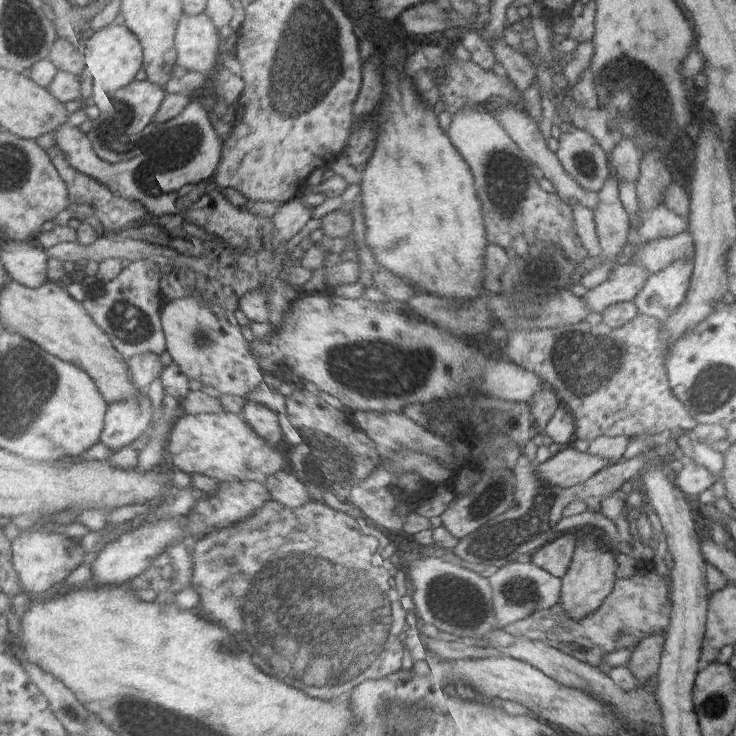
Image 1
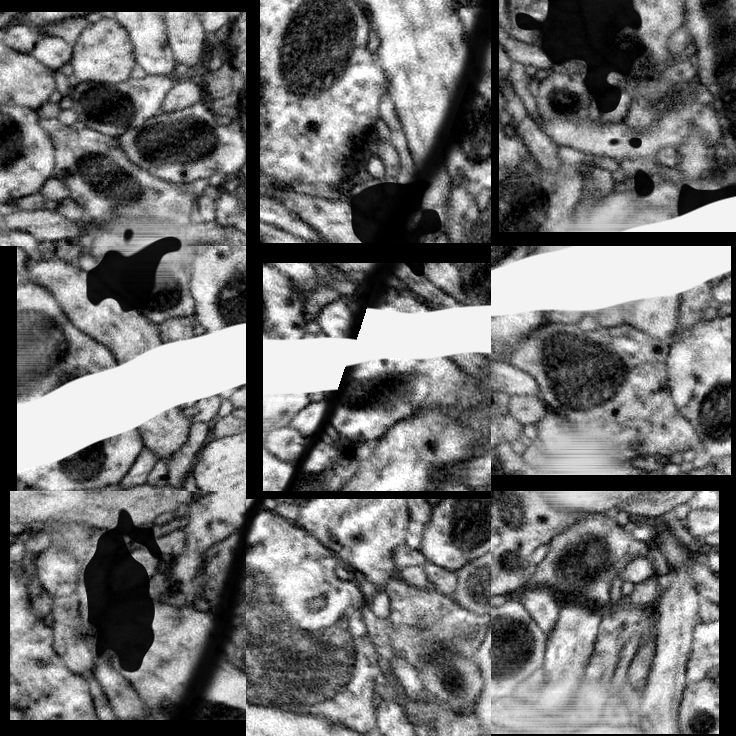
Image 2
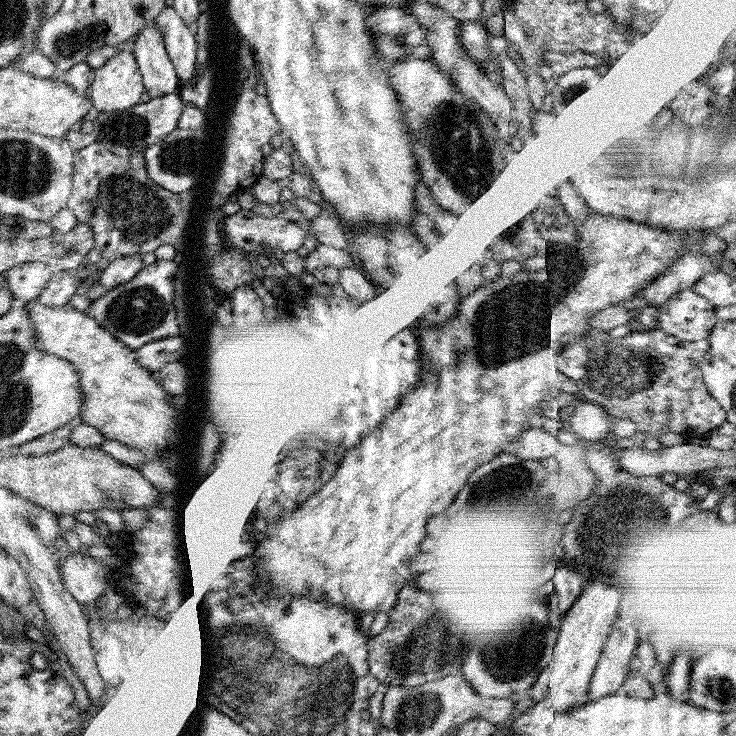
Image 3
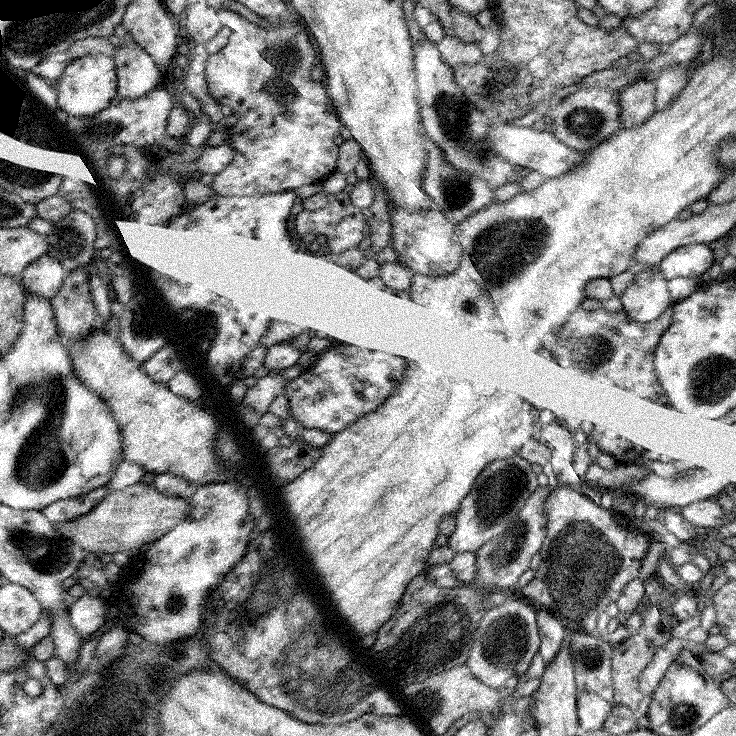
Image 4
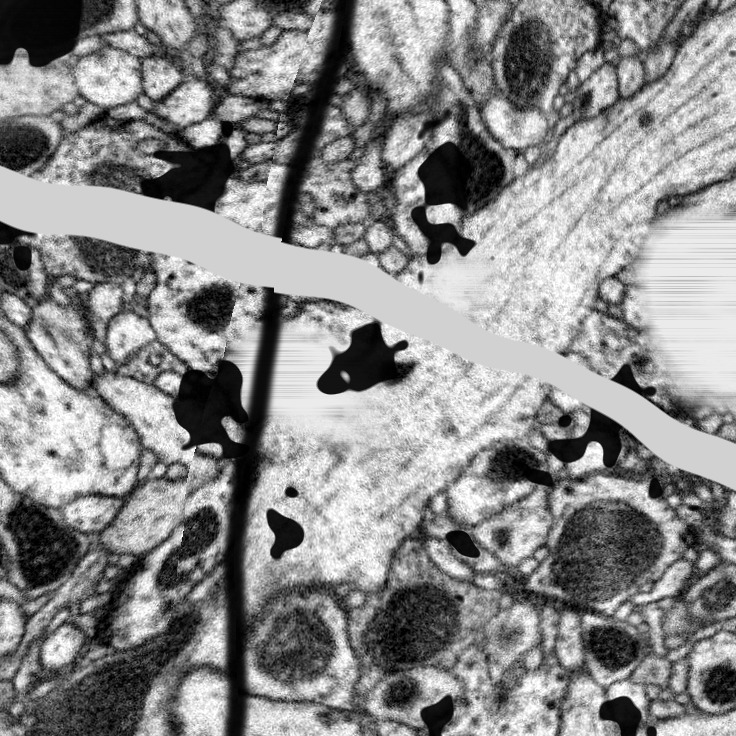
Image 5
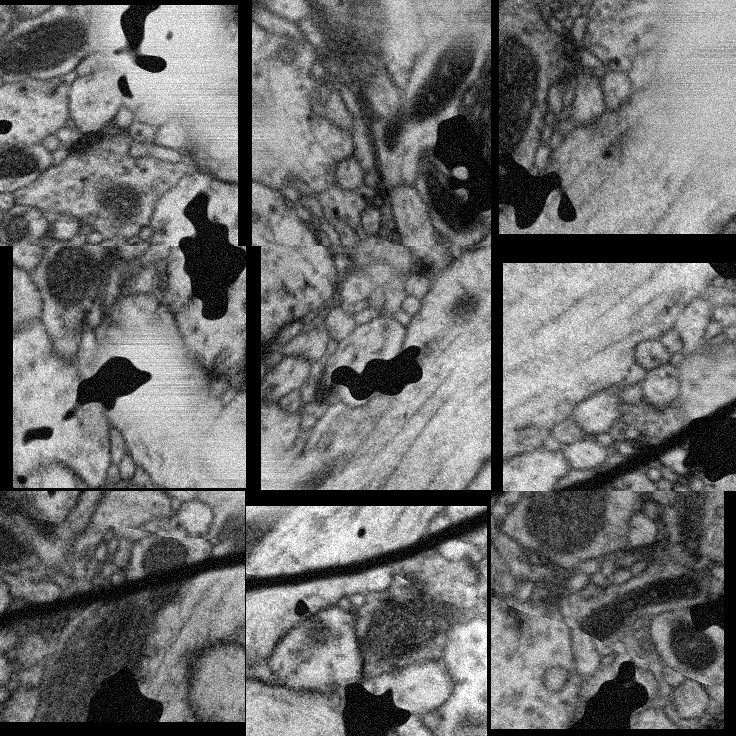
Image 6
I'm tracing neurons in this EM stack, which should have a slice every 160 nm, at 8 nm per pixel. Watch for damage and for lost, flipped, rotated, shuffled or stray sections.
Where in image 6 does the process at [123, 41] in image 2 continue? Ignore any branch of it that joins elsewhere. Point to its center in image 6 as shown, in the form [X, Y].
[97, 99]

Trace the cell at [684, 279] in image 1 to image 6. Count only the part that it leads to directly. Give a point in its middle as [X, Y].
[661, 387]

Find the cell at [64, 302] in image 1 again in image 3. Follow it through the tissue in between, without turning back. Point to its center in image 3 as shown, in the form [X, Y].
[124, 406]

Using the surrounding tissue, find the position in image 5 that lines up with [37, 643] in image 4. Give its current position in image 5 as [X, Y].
[18, 662]

